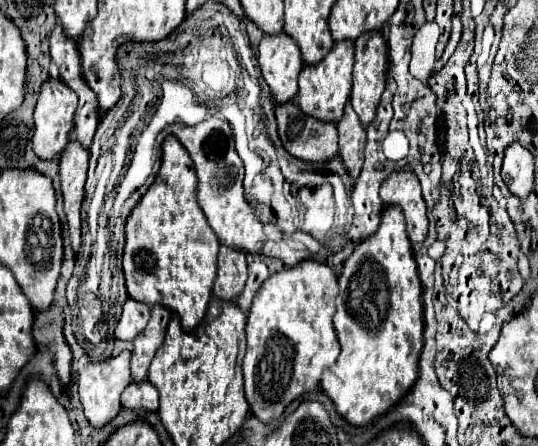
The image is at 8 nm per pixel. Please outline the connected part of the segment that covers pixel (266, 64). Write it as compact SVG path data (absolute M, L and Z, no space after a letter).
M285 32L265 34L257 48L257 60L277 104L287 102L287 98L297 94L297 76L303 68L303 58L291 36Z

